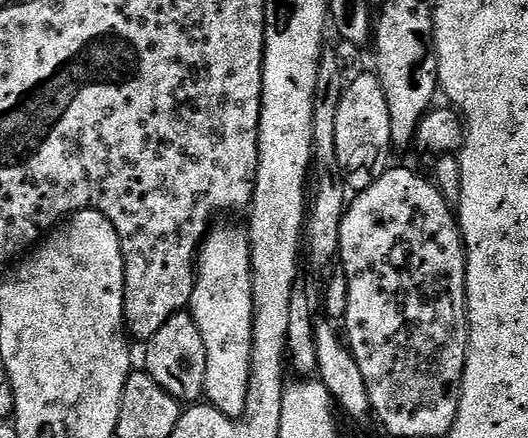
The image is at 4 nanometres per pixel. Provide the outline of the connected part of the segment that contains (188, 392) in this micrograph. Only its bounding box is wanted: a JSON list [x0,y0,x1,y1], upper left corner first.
[144,313,206,405]

